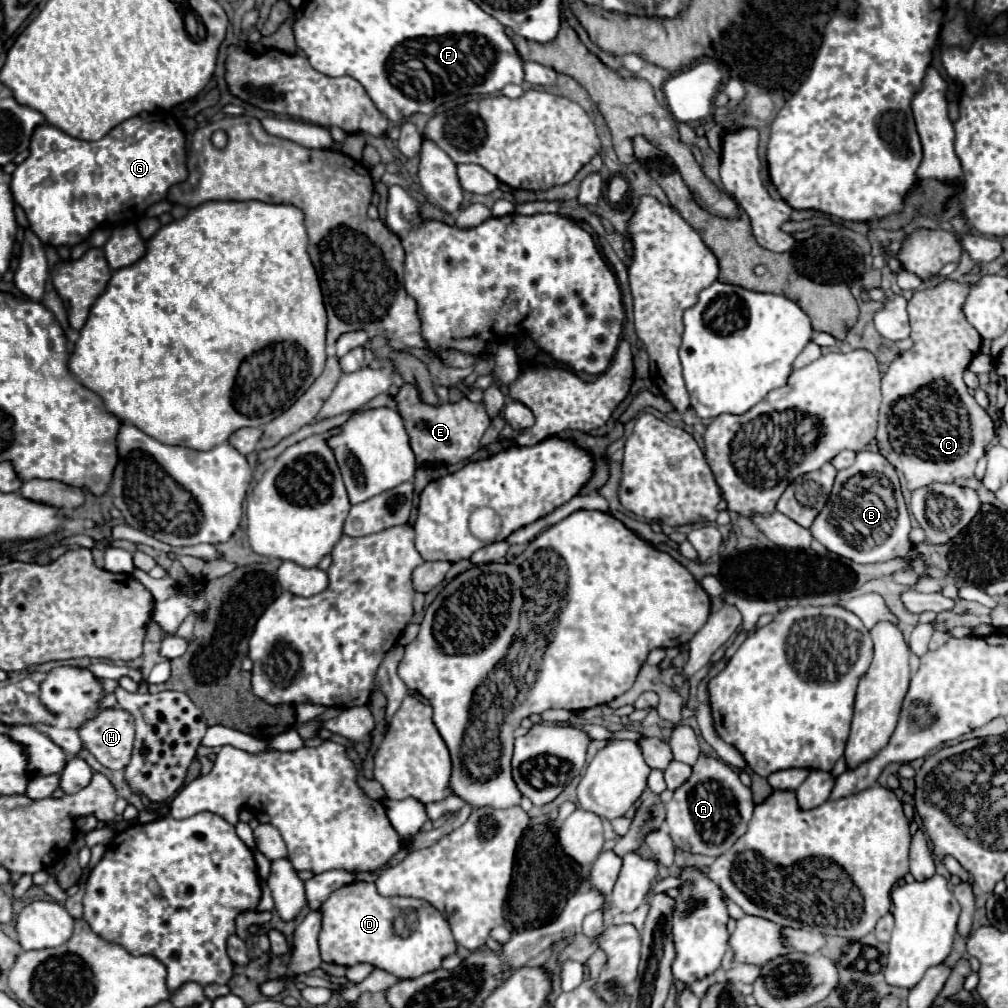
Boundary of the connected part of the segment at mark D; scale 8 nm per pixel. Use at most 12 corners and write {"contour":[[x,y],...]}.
{"contour":[[375,883],[321,905],[319,951],[401,979],[457,951],[441,911]]}

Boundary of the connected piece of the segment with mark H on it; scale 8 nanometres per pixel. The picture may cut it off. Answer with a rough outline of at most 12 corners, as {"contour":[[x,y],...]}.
{"contour":[[105,709],[79,731],[109,769],[133,751],[133,715]]}

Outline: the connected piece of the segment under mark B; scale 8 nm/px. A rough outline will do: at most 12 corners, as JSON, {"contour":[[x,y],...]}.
{"contour":[[857,453],[813,537],[855,563],[905,557],[895,467]]}

